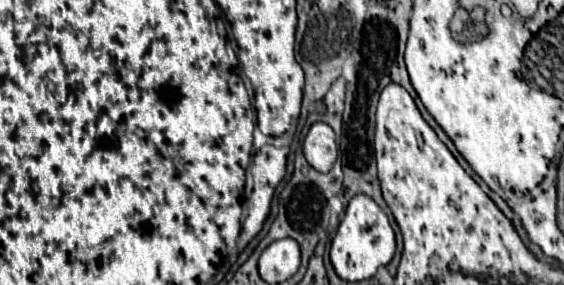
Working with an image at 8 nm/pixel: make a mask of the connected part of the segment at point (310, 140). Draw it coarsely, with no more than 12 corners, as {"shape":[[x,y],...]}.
{"shape":[[315,122],[303,152],[315,170],[329,172],[337,158],[333,128]]}

